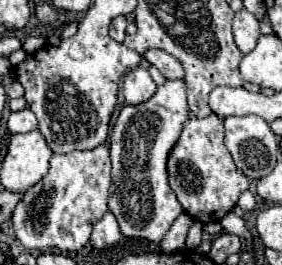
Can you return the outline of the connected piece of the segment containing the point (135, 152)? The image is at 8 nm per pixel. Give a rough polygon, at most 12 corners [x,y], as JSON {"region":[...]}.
{"region":[[185,81],[125,105],[111,133],[109,211],[159,243],[183,213],[167,157]]}

